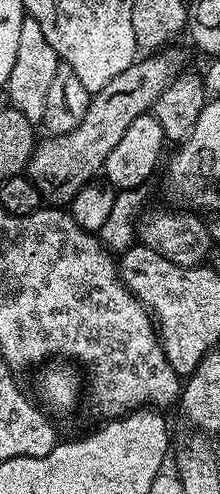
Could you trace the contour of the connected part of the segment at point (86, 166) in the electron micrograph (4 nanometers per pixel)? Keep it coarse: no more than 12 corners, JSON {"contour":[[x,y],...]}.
{"contour":[[162,48],[92,94],[71,132],[33,147],[27,176],[69,204],[150,113],[189,54]]}

